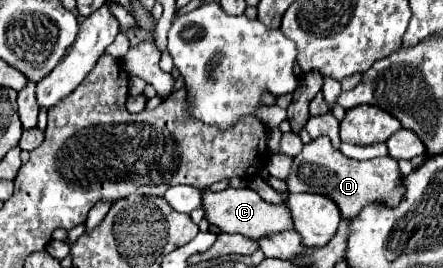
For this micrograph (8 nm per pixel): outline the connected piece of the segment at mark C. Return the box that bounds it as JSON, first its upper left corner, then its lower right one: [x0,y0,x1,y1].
[201,187,291,239]

